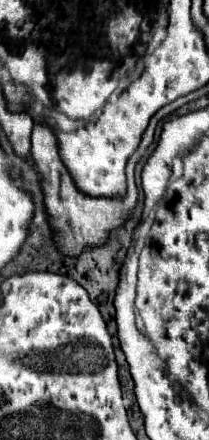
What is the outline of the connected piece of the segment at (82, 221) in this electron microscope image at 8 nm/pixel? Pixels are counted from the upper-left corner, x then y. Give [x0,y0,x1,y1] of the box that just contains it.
[32,116,158,256]

